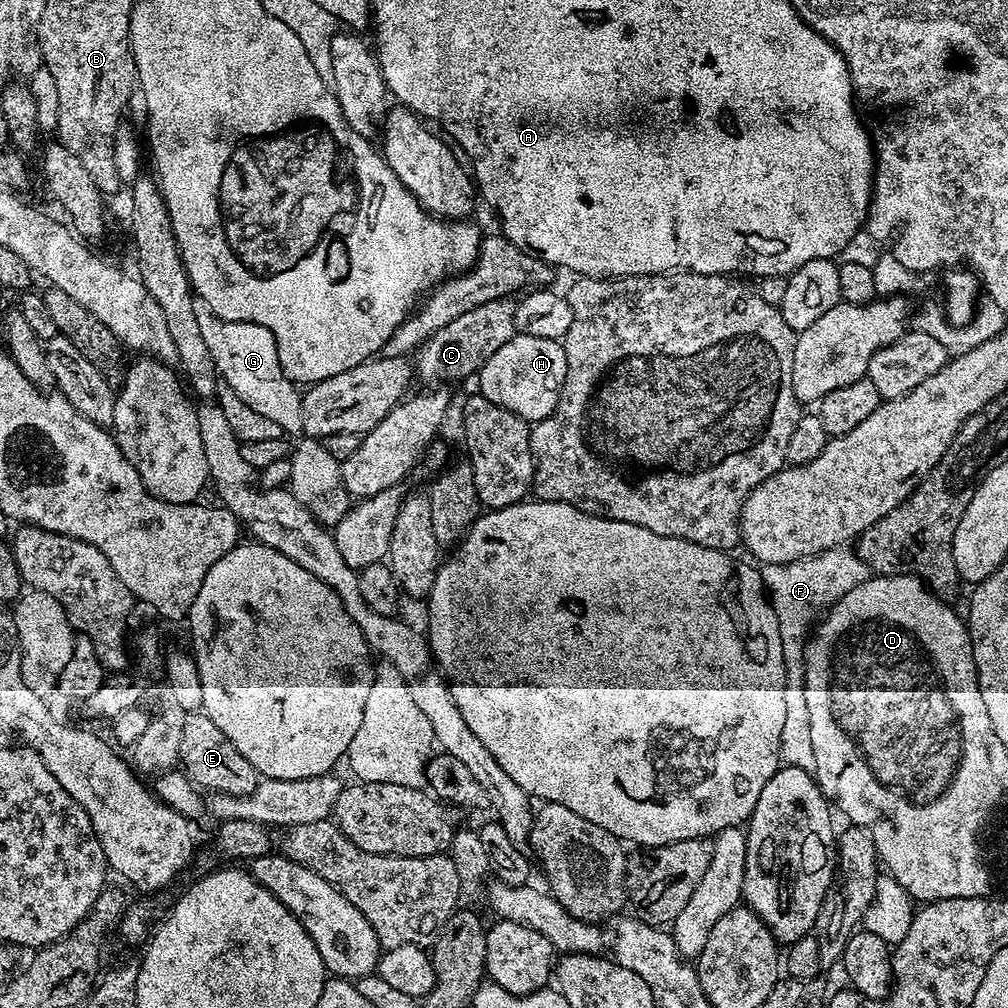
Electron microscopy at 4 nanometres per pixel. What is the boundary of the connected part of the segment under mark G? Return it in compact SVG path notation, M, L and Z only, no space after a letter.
M193 295L193 302L194 315L198 321L202 339L206 341L206 347L210 350L210 358L214 358L217 377L223 384L230 386L230 390L234 390L234 394L238 394L238 398L242 398L242 402L246 402L246 406L250 406L256 413L263 414L266 418L271 418L277 426L282 426L285 437L303 437L302 402L304 398L296 381L290 379L282 370L274 334L270 334L270 330L266 330L266 326L258 326L254 322L229 324L227 320L218 318L218 314L214 314L214 310L210 310L210 306L201 296Z

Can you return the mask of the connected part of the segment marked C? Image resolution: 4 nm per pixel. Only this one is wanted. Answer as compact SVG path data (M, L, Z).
M511 299L490 301L468 312L459 314L452 322L438 330L432 338L421 345L414 356L414 372L425 380L426 385L452 386L455 380L468 380L479 373L490 358L494 358L501 346L506 346L517 335L516 307Z

